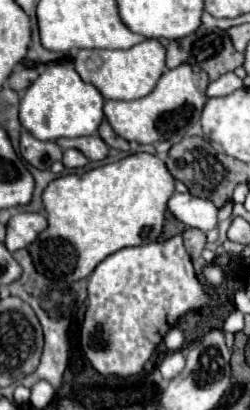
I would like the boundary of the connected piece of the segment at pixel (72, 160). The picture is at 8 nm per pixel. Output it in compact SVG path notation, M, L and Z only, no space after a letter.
M64 150L62 162L64 162L66 168L80 168L80 166L88 164L88 158L78 150Z

